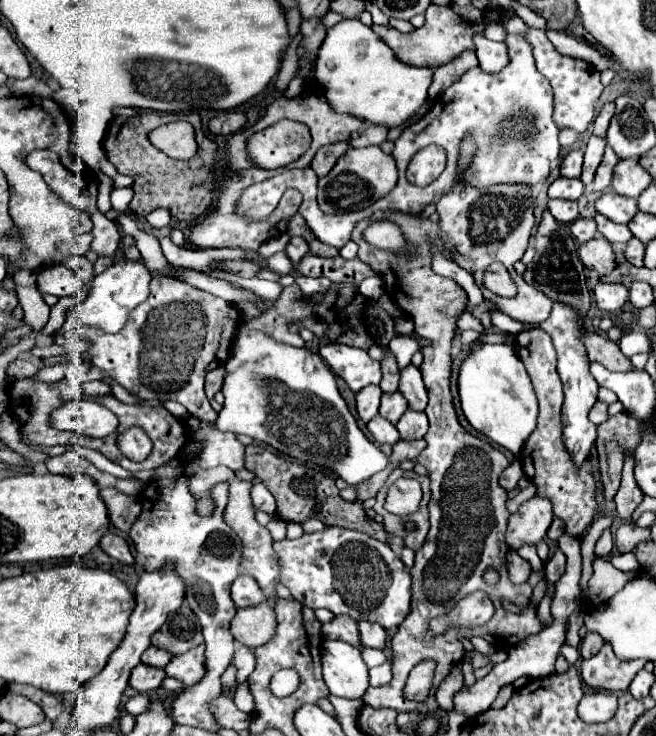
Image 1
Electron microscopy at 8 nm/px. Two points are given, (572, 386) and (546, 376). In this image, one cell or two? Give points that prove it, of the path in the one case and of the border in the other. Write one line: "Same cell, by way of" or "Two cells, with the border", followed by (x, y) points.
Two cells, with the border (540, 326), (549, 334), (556, 350), (556, 369), (559, 373), (564, 392), (560, 413), (564, 440)

